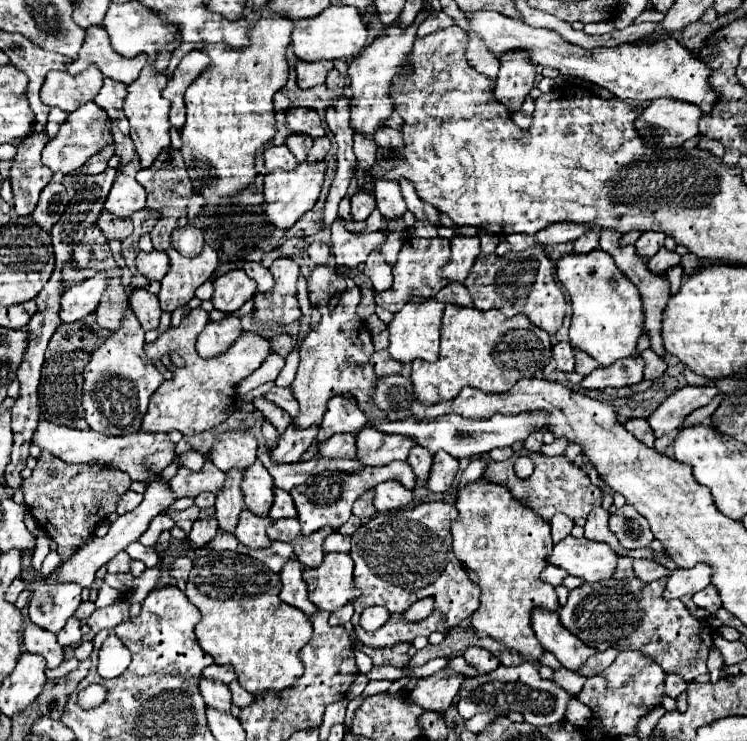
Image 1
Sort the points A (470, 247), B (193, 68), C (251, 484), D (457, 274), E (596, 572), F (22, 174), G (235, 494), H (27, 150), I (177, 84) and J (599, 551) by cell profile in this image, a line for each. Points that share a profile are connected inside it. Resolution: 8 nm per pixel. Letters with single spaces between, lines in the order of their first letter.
A D
B I
C
E J
F H
G

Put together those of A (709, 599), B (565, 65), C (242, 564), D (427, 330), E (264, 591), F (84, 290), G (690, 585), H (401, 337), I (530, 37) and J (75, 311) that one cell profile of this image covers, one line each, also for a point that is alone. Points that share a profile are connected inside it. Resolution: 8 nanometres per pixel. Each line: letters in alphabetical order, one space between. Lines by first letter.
A
B I
C E
D H
F J
G

